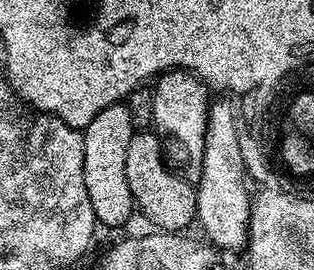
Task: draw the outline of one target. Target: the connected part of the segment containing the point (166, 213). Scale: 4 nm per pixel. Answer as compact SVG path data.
M134 131L130 144L127 145L127 186L131 186L133 203L136 211L150 220L154 229L174 234L184 233L185 228L194 227L197 218L197 190L181 176L169 172L165 160L161 157L162 137L156 131Z

